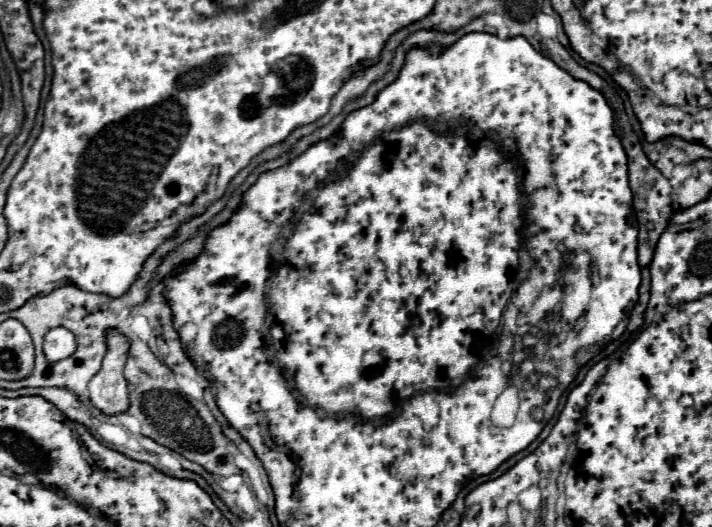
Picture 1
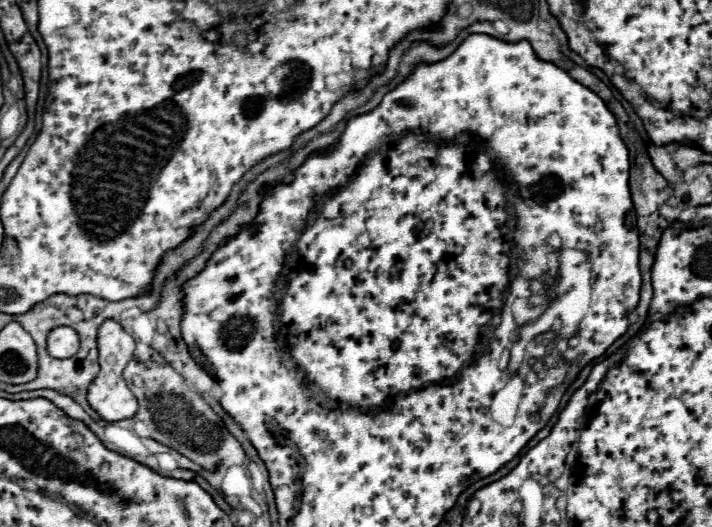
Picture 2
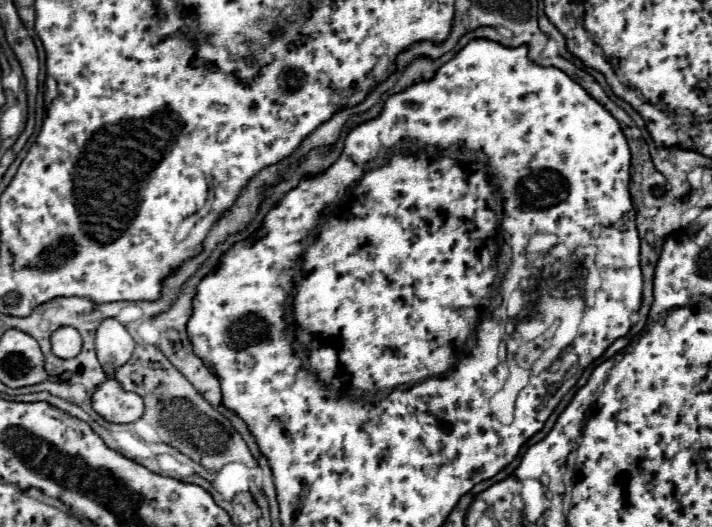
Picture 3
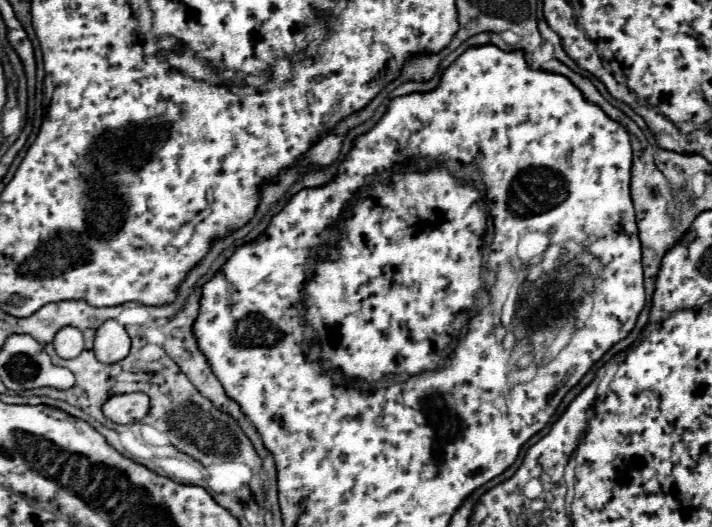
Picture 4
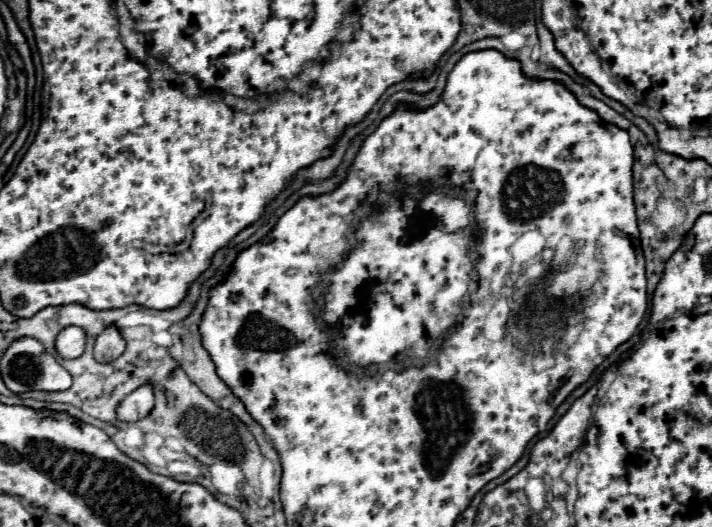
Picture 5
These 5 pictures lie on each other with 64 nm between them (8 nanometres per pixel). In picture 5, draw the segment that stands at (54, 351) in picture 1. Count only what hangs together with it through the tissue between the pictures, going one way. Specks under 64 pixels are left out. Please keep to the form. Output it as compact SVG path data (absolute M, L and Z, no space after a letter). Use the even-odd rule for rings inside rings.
M76 326L64 328L56 338L56 352L64 358L78 358L86 346L86 332Z

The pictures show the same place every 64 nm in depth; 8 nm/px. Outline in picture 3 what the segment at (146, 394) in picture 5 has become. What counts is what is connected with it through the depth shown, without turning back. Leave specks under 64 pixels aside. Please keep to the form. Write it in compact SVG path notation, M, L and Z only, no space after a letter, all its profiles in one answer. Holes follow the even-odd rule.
M108 380L98 386L94 394L94 410L108 422L136 422L144 414L144 400L132 392L122 390L116 380Z

